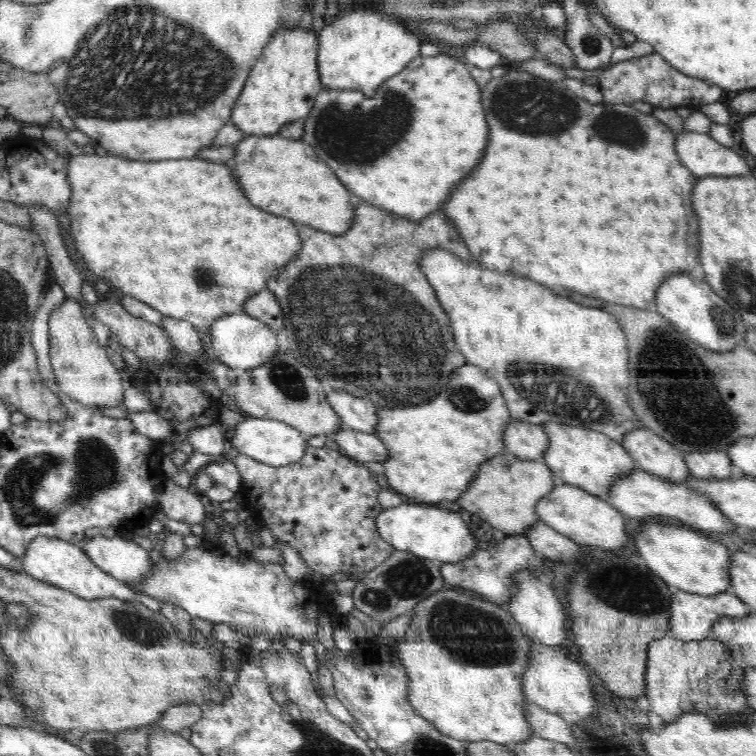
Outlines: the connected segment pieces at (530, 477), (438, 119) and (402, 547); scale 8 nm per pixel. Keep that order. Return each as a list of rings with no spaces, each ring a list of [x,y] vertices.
[[[500,453],[480,464],[476,478],[455,502],[508,536],[522,535],[532,524],[542,522],[536,504],[552,492],[552,473],[543,460],[520,460],[512,453]]]
[[[437,54],[430,58],[416,56],[404,72],[386,80],[386,84],[380,84],[374,98],[366,98],[361,90],[320,90],[314,98],[314,106],[310,115],[305,117],[306,128],[304,128],[302,140],[306,144],[310,144],[316,150],[318,158],[322,158],[336,172],[335,175],[354,194],[356,200],[362,199],[366,204],[400,215],[409,221],[417,221],[432,214],[434,210],[440,210],[444,206],[444,202],[450,198],[450,192],[456,188],[456,184],[462,182],[468,176],[468,172],[472,172],[472,168],[476,168],[476,164],[480,164],[480,160],[484,156],[490,132],[488,132],[486,116],[484,116],[484,110],[480,104],[480,100],[482,100],[480,90],[481,87],[469,74],[469,66],[459,62],[456,57],[448,56],[448,54]]]
[[[401,504],[396,508],[384,509],[376,516],[377,532],[396,551],[410,552],[428,561],[456,563],[466,559],[477,543],[466,522],[457,512],[450,512],[428,504]]]

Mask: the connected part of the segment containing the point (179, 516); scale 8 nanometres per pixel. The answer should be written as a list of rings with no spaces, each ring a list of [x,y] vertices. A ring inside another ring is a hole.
[[[170,478],[164,480],[164,488],[158,492],[158,509],[172,520],[186,524],[203,524],[206,519],[204,498],[189,489],[176,485]]]

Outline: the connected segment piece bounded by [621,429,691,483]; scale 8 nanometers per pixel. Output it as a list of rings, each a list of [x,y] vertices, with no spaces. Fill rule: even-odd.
[[[650,429],[628,432],[621,445],[644,472],[674,483],[684,483],[691,476],[684,453]]]

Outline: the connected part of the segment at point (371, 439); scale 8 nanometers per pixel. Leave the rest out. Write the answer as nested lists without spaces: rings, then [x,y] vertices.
[[[343,428],[334,433],[336,434],[334,440],[341,448],[340,452],[357,462],[384,462],[388,456],[388,448],[374,433],[368,434]]]

